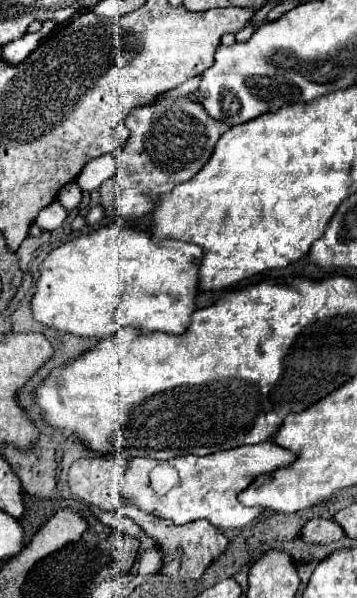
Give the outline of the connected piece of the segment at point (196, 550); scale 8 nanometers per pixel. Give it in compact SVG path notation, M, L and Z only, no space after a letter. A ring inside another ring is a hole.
M127 503L125 507L121 507L121 515L127 515L131 519L135 519L141 529L157 541L157 545L163 549L165 553L165 563L161 573L163 575L181 575L181 577L191 577L191 579L199 579L203 575L203 571L225 551L225 547L229 545L229 539L217 529L213 527L207 519L197 519L185 525L175 525L169 519L161 519L155 517L147 511L141 511L139 507L135 507L133 503Z

